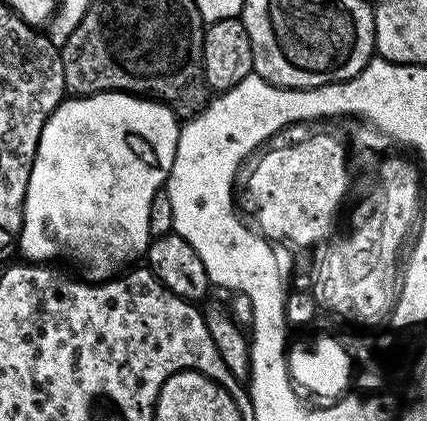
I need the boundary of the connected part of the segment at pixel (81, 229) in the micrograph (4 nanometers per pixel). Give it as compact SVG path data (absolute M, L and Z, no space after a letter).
M96 92L93 96L77 96L66 98L50 114L46 126L42 126L42 134L38 142L36 157L30 170L30 178L26 186L24 199L24 221L20 227L18 252L28 262L60 262L56 260L73 260L78 267L84 268L83 279L89 282L103 282L113 279L117 274L123 273L129 266L135 265L136 260L145 255L150 243L150 202L168 183L171 167L174 166L175 148L178 146L181 125L173 109L165 104L143 96L133 96L127 92Z

